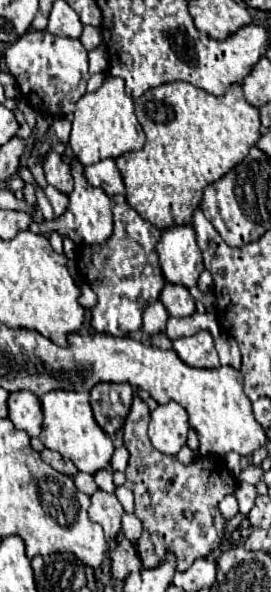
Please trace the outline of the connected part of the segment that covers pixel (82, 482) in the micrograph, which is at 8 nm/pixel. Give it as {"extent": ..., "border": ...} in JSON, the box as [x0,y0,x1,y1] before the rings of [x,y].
{"extent":[72,471,98,495],"border":[[[78,471],[78,473],[72,477],[72,481],[74,481],[74,485],[76,485],[82,493],[86,493],[86,495],[92,495],[92,493],[98,489],[98,485],[94,483],[94,477],[92,477],[92,475],[86,475],[86,473],[82,473],[82,471]]]}

